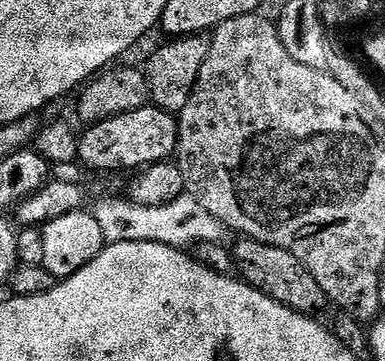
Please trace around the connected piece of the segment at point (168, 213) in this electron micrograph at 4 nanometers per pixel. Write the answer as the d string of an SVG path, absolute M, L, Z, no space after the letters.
M188 194L176 198L166 205L136 205L129 198L123 200L102 200L92 208L96 222L100 222L100 231L107 244L120 242L160 242L183 250L193 249L200 243L216 243L223 239L224 226L196 198Z

